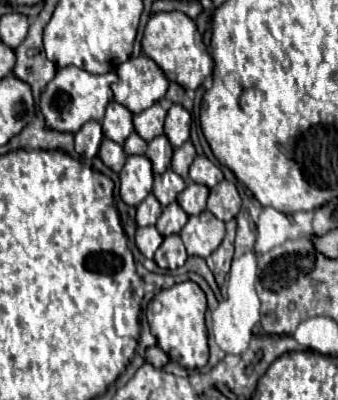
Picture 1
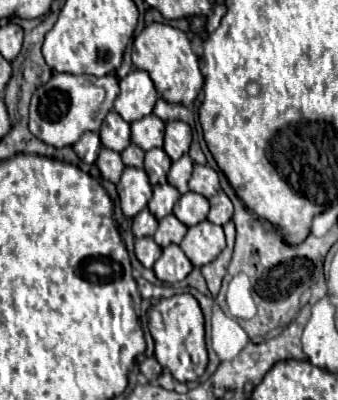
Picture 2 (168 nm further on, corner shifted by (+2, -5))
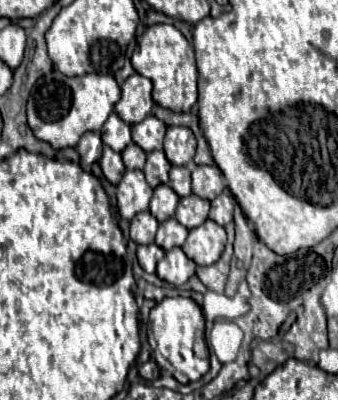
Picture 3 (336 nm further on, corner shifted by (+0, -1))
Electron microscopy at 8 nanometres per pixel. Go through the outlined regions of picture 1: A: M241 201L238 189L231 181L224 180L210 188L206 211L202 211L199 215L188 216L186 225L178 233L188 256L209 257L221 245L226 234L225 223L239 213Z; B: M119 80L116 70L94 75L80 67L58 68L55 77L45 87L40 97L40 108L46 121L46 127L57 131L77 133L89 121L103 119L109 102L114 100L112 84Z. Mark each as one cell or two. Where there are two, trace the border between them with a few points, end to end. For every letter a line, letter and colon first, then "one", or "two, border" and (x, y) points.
A: two, border (206, 210), (209, 210), (224, 223)
B: one

